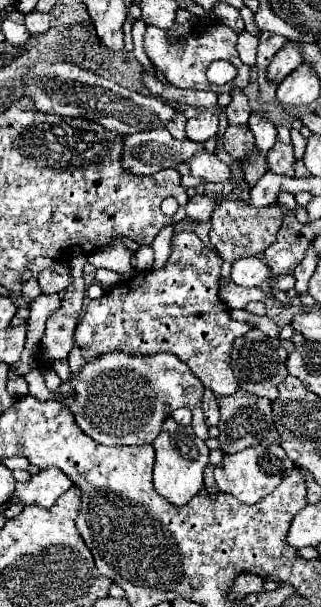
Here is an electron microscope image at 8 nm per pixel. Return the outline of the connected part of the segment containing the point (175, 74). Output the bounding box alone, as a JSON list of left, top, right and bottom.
[145,24,249,94]

